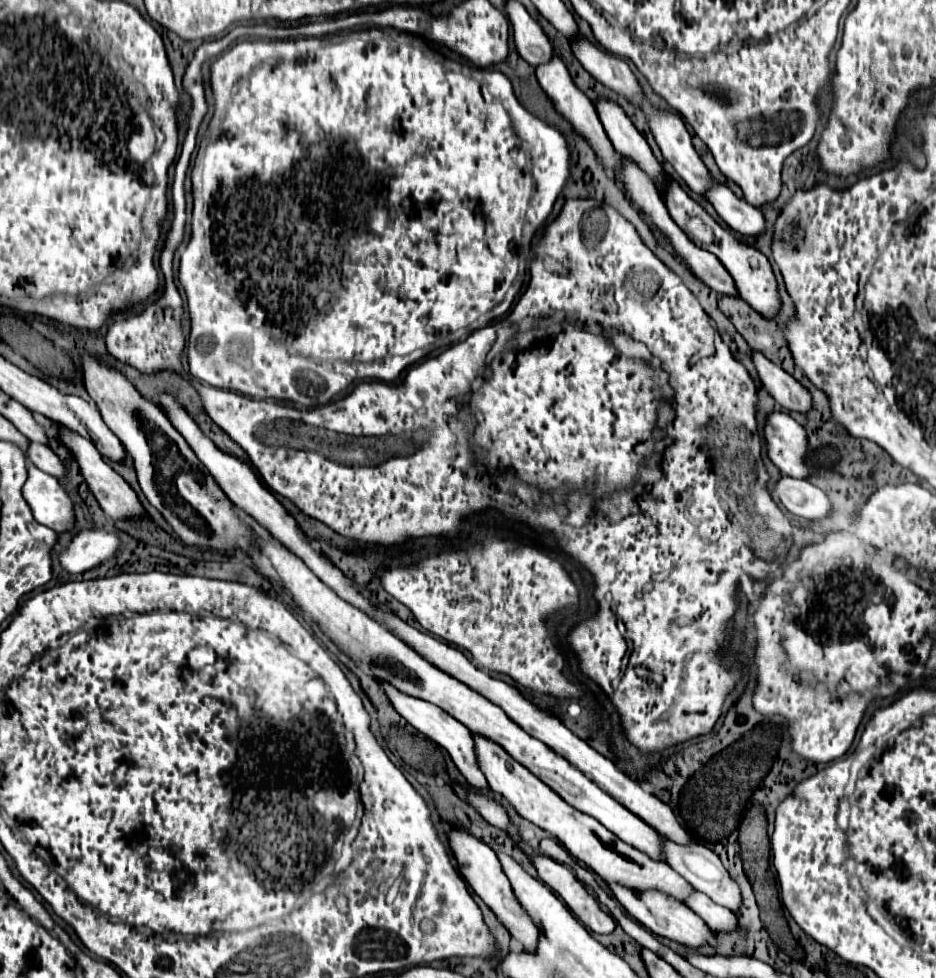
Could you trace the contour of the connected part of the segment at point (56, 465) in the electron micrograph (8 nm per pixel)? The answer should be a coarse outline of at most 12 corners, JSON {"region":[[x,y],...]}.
{"region":[[31,442],[27,458],[43,472],[63,478],[65,468],[49,446]]}

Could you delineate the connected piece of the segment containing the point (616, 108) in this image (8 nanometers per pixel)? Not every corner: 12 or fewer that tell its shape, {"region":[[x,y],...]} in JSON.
{"region":[[613,100],[595,110],[613,148],[659,186],[663,168]]}

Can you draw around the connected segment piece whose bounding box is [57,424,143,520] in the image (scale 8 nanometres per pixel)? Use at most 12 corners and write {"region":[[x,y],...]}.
{"region":[[61,424],[59,438],[111,520],[141,516],[133,488],[87,438]]}

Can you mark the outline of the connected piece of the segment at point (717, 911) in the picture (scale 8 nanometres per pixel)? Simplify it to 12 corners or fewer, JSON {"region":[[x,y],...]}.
{"region":[[693,890],[685,898],[711,930],[733,930],[737,918],[707,894]]}

